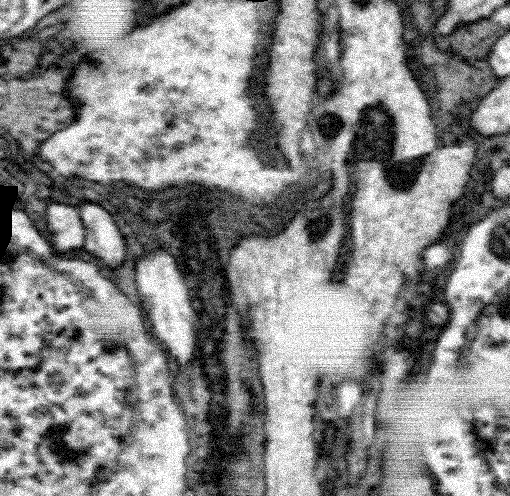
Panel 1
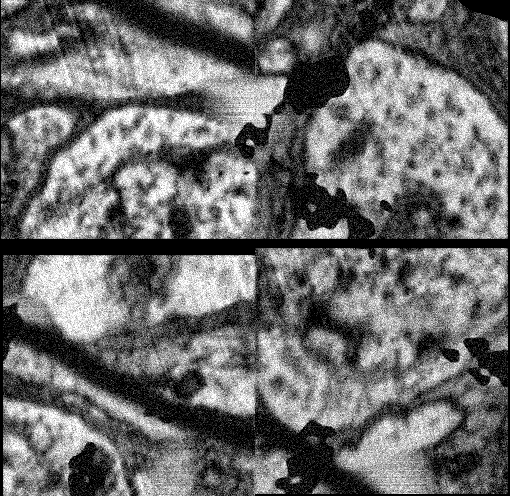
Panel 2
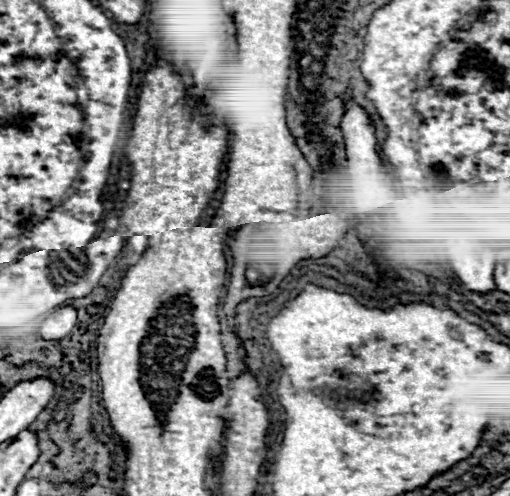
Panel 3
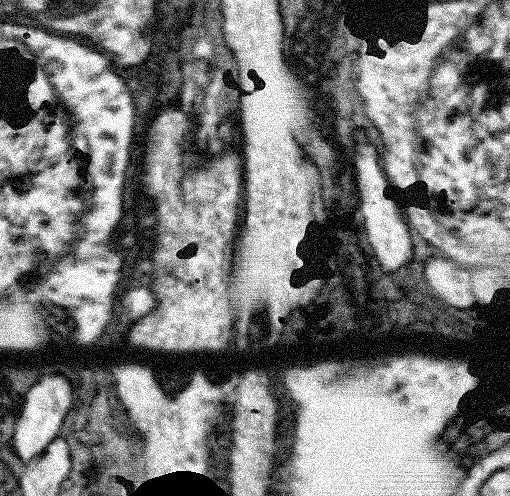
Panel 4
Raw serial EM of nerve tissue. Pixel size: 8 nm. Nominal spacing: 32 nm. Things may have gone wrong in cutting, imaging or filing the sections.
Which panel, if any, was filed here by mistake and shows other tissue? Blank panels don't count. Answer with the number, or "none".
none

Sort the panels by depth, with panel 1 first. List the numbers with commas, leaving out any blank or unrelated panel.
1, 4, 3, 2

